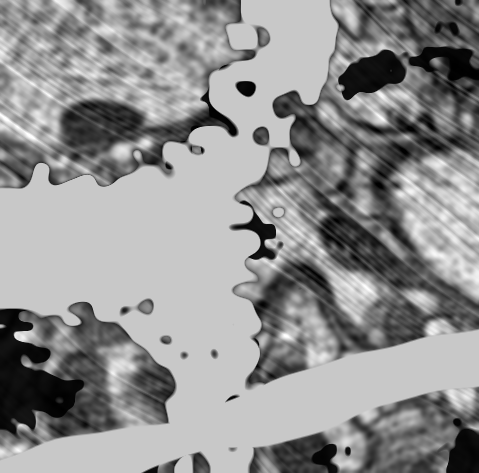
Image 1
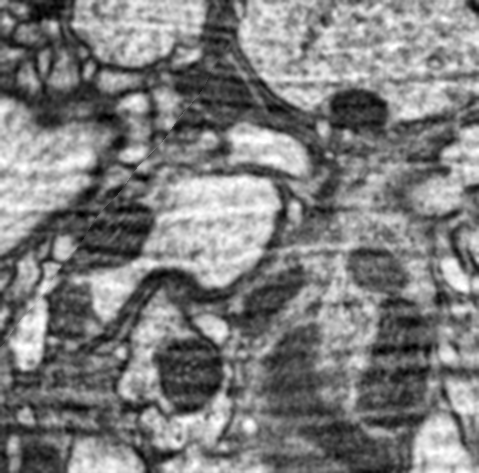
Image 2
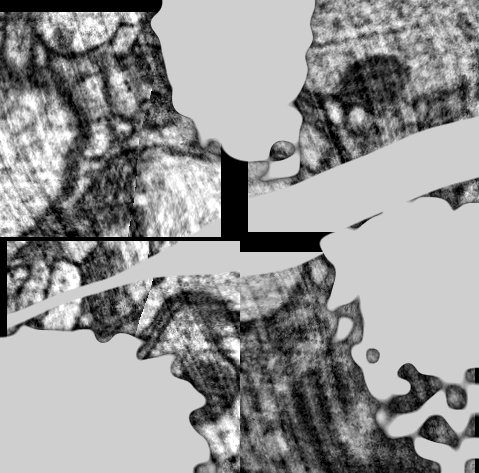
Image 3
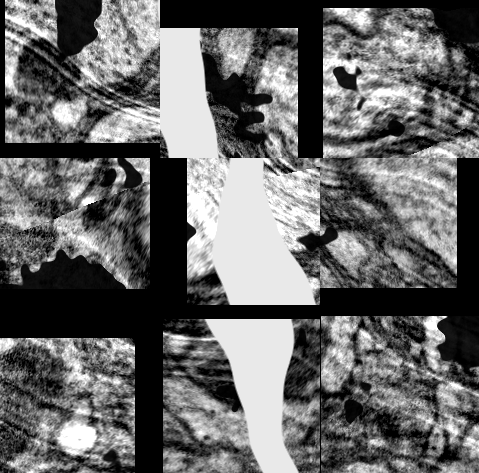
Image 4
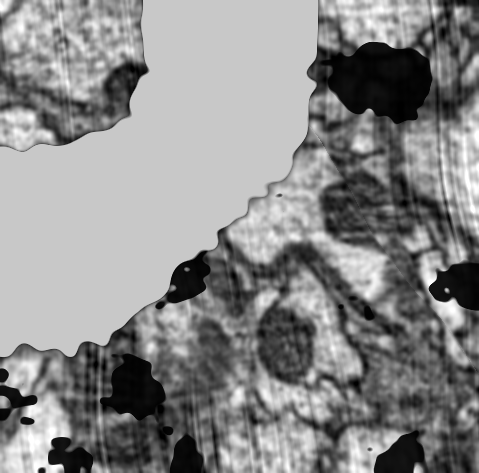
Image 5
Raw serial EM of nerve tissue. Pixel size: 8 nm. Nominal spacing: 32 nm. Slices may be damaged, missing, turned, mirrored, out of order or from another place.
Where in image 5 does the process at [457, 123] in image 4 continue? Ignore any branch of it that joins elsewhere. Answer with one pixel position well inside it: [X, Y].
[464, 51]

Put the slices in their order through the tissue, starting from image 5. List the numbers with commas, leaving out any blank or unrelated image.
5, 2, 3, 1, 4

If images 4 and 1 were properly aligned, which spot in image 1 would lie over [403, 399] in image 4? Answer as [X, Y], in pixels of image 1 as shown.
[435, 442]

